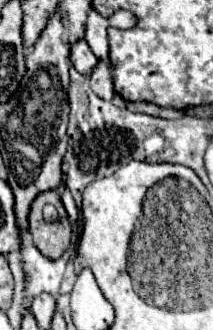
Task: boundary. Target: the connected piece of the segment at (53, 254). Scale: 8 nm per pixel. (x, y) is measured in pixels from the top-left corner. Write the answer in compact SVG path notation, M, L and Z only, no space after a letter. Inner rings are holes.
M48 190L48 192L42 192L40 196L36 196L36 200L32 202L32 208L30 208L28 222L30 222L28 230L34 238L36 248L44 256L48 256L48 260L58 260L70 244L70 222L68 222L68 214L66 214L56 190ZM44 204L52 204L58 210L56 220L52 220L52 222L44 220L44 216L42 216Z

